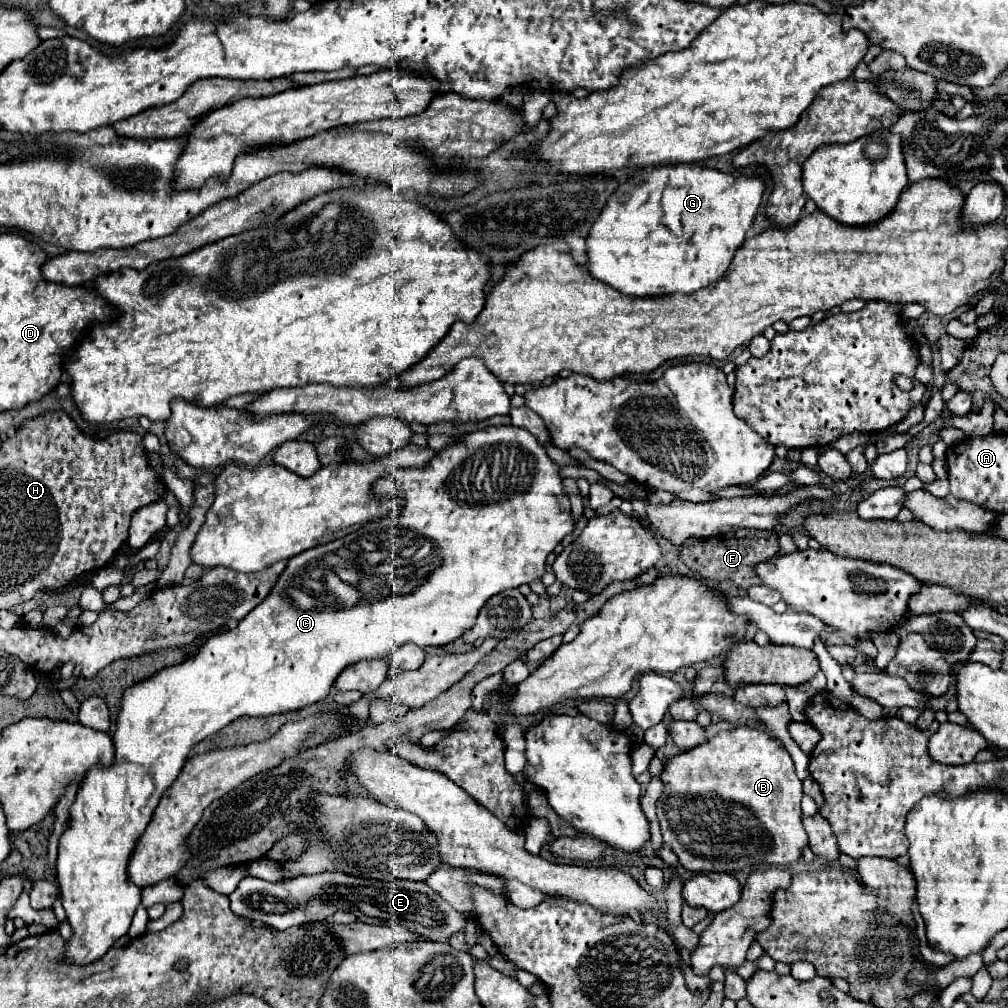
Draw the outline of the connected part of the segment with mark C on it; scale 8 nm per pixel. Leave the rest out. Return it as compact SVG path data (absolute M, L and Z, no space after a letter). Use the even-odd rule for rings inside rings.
M508 425L508 427L488 427L488 429L482 429L482 431L474 431L474 433L470 433L470 435L464 435L464 437L460 437L460 443L456 443L456 445L452 445L452 447L448 447L448 449L444 449L444 451L440 451L440 453L438 453L438 455L436 455L436 457L434 457L434 461L432 461L432 463L430 463L430 465L426 465L426 467L422 467L422 469L418 469L418 473L420 473L420 477L418 477L418 479L416 479L416 481L414 481L414 483L410 483L410 485L408 485L408 497L406 497L406 501L404 501L404 507L402 507L402 509L400 509L400 513L398 513L398 511L392 511L392 513L390 513L390 515L388 515L388 517L382 517L382 519L378 519L378 521L372 521L372 523L366 523L366 525L364 525L364 527L360 527L360 529L356 529L356 531L354 531L354 533L348 533L348 535L344 535L344 537L340 537L340 539L336 539L336 541L338 541L338 549L336 549L336 551L334 551L334 541L332 541L332 543L328 543L328 545L320 545L320 547L314 547L314 549L308 549L308 551L304 551L304 553L300 553L300 555L296 555L296 557L292 557L292 559L290 559L290 561L288 561L288 565L286 565L286 569L284 569L284 571L282 571L282 575L280 575L280 577L278 577L278 581L276 581L276 585L274 585L274 587L272 587L272 591L270 591L270 593L268 593L268 597L266 597L266 599L264 599L264 601L262 601L262 603L260 603L260 605L258 605L258 607L256 607L256 609L252 609L252 611L250 611L250 613L248 613L248 615L246 615L246 617L244 617L244 619L242 619L242 621L240 621L240 623L238 623L238 625L236 625L236 627L234 627L234 629L232 629L232 631L226 631L226 633L220 633L220 635L212 635L212 637L210 637L210 639L208 639L208 641L206 641L206 643L204 643L204 645L202 645L202 649L200 649L200 651L198 651L198 655L196 655L196 657L192 657L192 659L186 659L186 661L184 661L184 663L180 663L180 665L174 665L174 667L166 667L166 669L162 669L162 671L158 671L158 673L156 673L156 675L154 675L154 677L150 677L150 679L146 679L146 681L140 681L140 683L138 683L138 685L132 685L132 687L130 687L130 689L128 689L128 691L126 691L126 693L124 693L124 699L122 699L122 709L120 709L120 715L118 715L118 721L116 721L116 731L114 731L114 733L112 733L112 739L114 739L114 747L116 747L116 757L114 757L114 765L110 765L110 769L100 769L100 765L98 765L98 769L90 769L90 773L88 773L88 775L86 775L86 781L84 781L84 783L82 783L82 787L80 787L80 791L78 791L78 795L76 795L76 801L74 801L74 805L72 805L72 807L70 807L70 815L72 815L72 823L70 823L70 827L68 827L68 829L66 829L66 831L64 831L64 835L62 835L62 837L60 837L60 845L58 845L58 861L56 861L56 869L58 869L58 873L56 873L56 879L58 879L58 885L60 885L60 893L62 893L62 905L64 905L64 909L66 909L66 915L68 915L68 921L70 921L70 925L72 925L72 929L74 929L74 937L72 937L72 939L70 939L70 941L68 941L68 947L66 947L66 961L74 961L74 963L78 963L78 965L84 965L84 963L90 963L90 961L96 961L96 959L98 959L98 957L100 957L100 955L104 955L104 953L106 953L106 951L108 951L108 949L110 949L110 947L112 947L112 943L114 943L114 941L116 941L116 939L118 939L118 937L122 937L122 935L126 935L126 933L128 933L128 927L130 927L130 923L132 923L132 917L134 917L134 911L136 911L136 907L138 907L138 905L140 905L140 887L136 887L136 885L134 885L134 883L130 883L130 881L128 881L128 875L126 875L126 865L128 865L128 859L130 859L130 853L132 853L132 849L134 849L134 845L136 845L136 841L138 841L138 837L140 837L140 835L142 835L142 833L144 833L144 829L146 829L146 825L148 825L148 823L150 823L150 817L152 817L152 813L154 813L154 809L156 809L156 805L158 805L158 801L160 801L160 797L162 797L162 793L164 793L164 791L166 791L166 789L168 789L168 787L170 787L170 785L172 785L172 781L174 781L174 779L176 779L176 777L178 777L178 773L180 773L180 769L182 769L182 767L184 767L184 761L186 761L186 755L188 755L188 753L190 753L190 749L192 749L192 745L196 745L196 743L198 743L198 741L202 741L202 739L206 739L206 737L208 737L208 735L212 735L212 733L216 733L216 731L220 731L220 729L222 729L222 727L226 727L226 725L228 725L228 723L232 723L232 721L234 721L234 719L238 719L238 717L268 717L268 715L276 715L276 713L286 713L286 711L296 711L296 709L302 709L302 707L308 707L308 705L312 705L312 703L318 703L318 701L324 701L324 699L326 699L326 697L328 697L328 693L330 693L330 687L332 687L332 685L334 685L334 681L336 681L336 679L338 679L338 675L340 675L340 673L342 673L342 671L344 671L344 669L346 669L346 667L350 667L350 665L354 665L354 663L358 663L358 661L368 661L368 659L382 659L382 657L390 657L390 653L394 653L394 651L396 651L396 649L400 649L400 647L402 647L402 645L404 645L404 643L416 643L416 645L418 645L418 647L422 647L422 649L426 649L426 647L442 647L442 645L448 645L448 643L452 643L452 641L456 641L456 639L458 639L458 637L460 637L460 635L462 635L462 633L464 633L464 631L468 631L468 629L470 629L470 627L472 627L472 625L474 625L474 621L476 621L476 615L478 615L478 611L480 611L480 609L482 609L482 607L484 607L484 603L486 603L486 601L488 601L488 599L490 599L490 597L492 597L492 595L496 595L496 593L500 593L500 591L502 591L502 589L512 589L512 587L520 587L520 585L522 585L522 583L532 583L532 581L536 581L536 579L540 579L540 577L542 577L542 573L544 573L544 567L546 567L546 557L548 557L548 553L550 553L550 551L554 551L554 547L556 547L556 545L558 545L558 543L560 543L560 541L562 541L562 539L564 539L564 537L566 537L566 535L568 535L568 533L572 533L572 529L574 529L574 521L572 521L572 513L570 513L570 501L568 501L568 497L566 497L566 493L564 493L564 487L562 487L562 477L560 477L560 473L558 473L558 465L556 465L556 463L554 463L554 461L552 461L552 459L550 459L550 457L548 457L548 455L546 455L546 451L544 451L544 447L542 447L542 445L538 445L538 441L536 441L536 439L534 439L534 435L532 435L532 433L528 433L528 431L526 431L526 429L518 429L518 427L512 427L512 425ZM326 555L328 555L328 557L334 557L334 559L336 559L336 565L338 565L338 567L340 567L340 569L354 569L354 571L358 571L358 573L360 573L360 579L358 579L358 581L356 581L356 583L354 583L354 585L348 585L348 583L344 583L344 581L342 581L342 579L340 579L340 577L338 577L338 575L336 575L336 573L334 573L334 569L330 569L330 567L326 567L326 563L324 563L324 557L326 557Z

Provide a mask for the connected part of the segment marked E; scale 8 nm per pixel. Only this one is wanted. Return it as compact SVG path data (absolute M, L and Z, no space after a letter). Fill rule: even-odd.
M318 873L300 875L280 883L270 883L258 877L244 877L234 893L230 893L230 907L236 915L260 921L274 929L288 929L294 925L304 925L310 921L324 921L332 917L338 909L350 911L362 923L382 923L382 925L402 925L420 937L430 941L448 941L456 931L462 931L468 919L462 913L454 913L438 893L434 893L426 883L416 881L374 881L352 877L346 873ZM266 903L284 903L284 913L270 913Z

